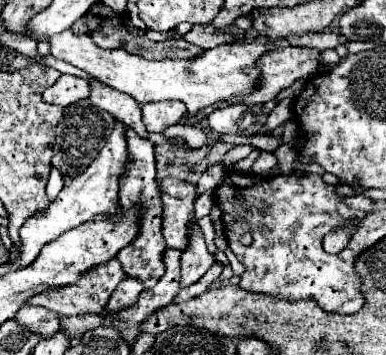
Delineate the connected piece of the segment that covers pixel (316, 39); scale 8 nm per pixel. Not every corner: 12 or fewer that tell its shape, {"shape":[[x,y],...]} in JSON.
{"shape":[[336,33],[294,37],[292,47],[314,47],[318,51],[346,45],[346,37]]}

